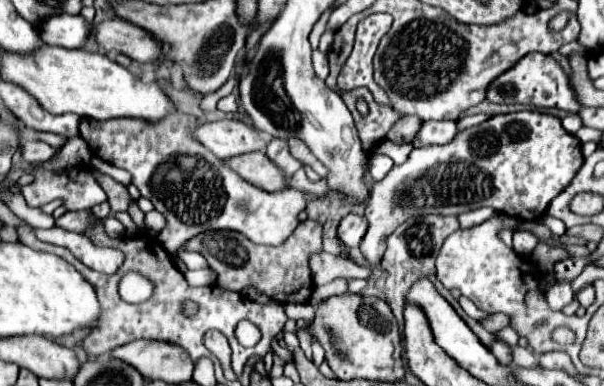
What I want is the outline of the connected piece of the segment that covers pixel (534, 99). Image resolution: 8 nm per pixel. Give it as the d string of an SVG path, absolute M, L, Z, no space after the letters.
M531 52L519 60L511 70L499 76L495 84L489 86L487 92L489 102L495 104L529 104L537 108L561 108L567 112L579 112L581 104L571 86L569 74L561 68L561 64L553 58L539 52Z

